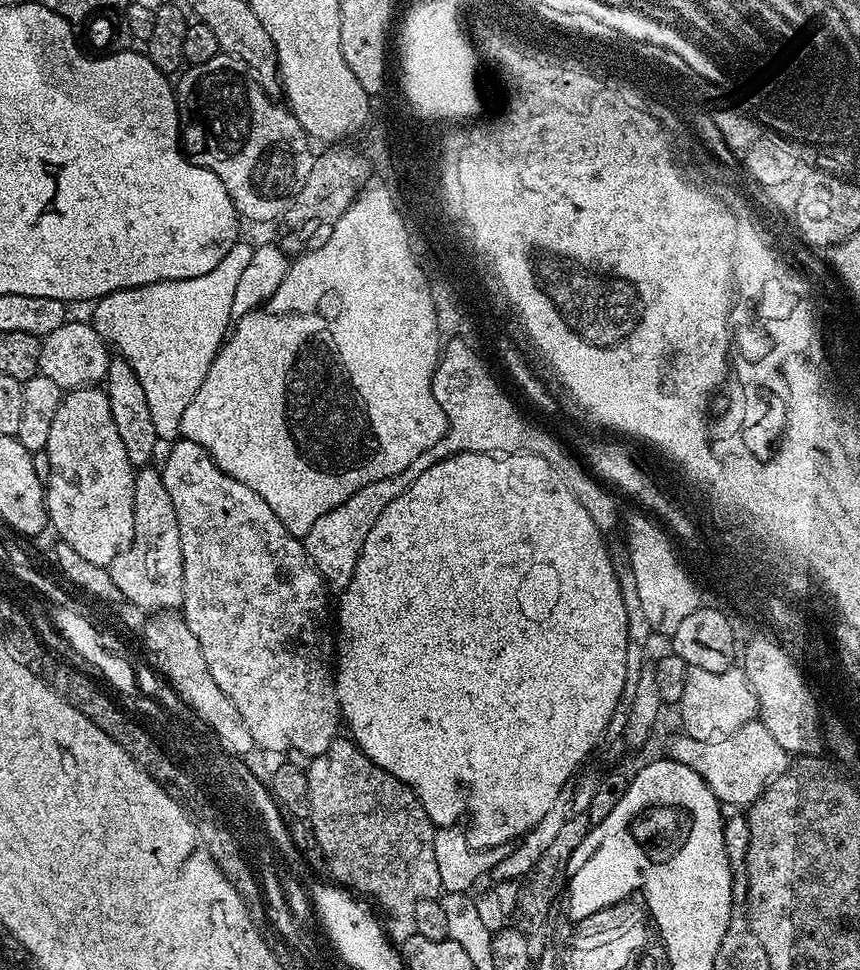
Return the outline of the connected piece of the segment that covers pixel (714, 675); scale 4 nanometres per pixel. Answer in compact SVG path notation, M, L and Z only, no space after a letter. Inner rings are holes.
M740 666L730 667L725 672L688 671L678 711L680 720L684 723L683 735L702 742L734 734L734 730L746 726L758 716L755 694Z

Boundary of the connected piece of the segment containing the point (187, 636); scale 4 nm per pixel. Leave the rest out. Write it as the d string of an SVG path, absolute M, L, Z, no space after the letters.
M165 610L149 615L147 622L150 627L144 648L156 655L154 664L159 675L172 685L185 709L193 712L208 727L229 757L243 758L254 747L250 730L246 730L246 722L242 722L238 706L234 706L234 702L230 702L230 698L218 690L218 682L214 682L210 666L206 666L206 658L202 658L202 646L198 646L198 638L190 634L183 615L176 610Z

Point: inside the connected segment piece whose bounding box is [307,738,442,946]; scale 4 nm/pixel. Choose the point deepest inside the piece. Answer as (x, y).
(381, 841)

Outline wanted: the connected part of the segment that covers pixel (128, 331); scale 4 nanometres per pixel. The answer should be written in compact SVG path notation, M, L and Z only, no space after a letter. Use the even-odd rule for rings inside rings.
M237 242L226 254L226 258L222 258L222 262L218 262L218 266L210 270L210 274L185 280L154 282L150 286L124 288L95 301L93 308L96 309L90 317L92 329L115 351L117 348L120 351L117 353L135 370L136 377L142 382L142 390L146 393L146 403L150 406L150 419L154 421L154 430L161 441L172 442L180 436L182 414L186 414L186 406L194 402L198 386L206 382L206 370L210 370L218 350L224 345L230 325L250 314L250 310L266 303L278 290L289 267L289 257L284 257L283 250L272 244L262 245L252 256L250 245Z

